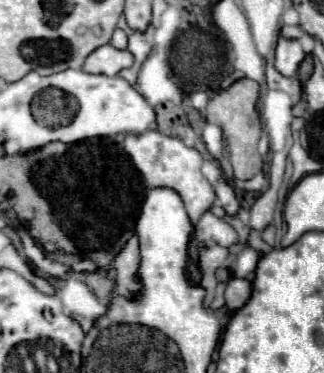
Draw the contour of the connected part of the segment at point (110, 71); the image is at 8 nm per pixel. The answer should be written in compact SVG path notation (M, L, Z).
M102 45L82 65L86 73L104 73L104 75L118 75L122 69L134 65L134 55L128 49L116 49L114 45Z

